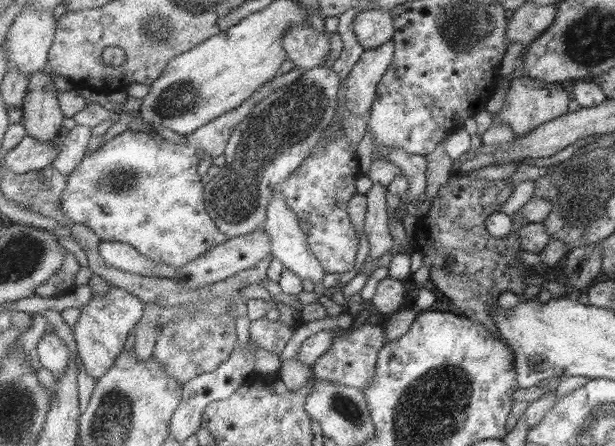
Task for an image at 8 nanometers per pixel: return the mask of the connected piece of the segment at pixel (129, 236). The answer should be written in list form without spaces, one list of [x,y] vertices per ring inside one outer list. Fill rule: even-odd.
[[[295,66],[286,73],[275,75],[268,84],[264,84],[253,92],[249,100],[218,115],[195,131],[192,130],[190,134],[184,134],[186,137],[184,142],[170,142],[170,140],[162,139],[158,134],[134,131],[129,128],[113,136],[97,150],[85,154],[78,166],[67,174],[64,190],[58,196],[58,205],[62,213],[72,222],[90,228],[101,241],[126,243],[146,258],[174,266],[174,268],[184,266],[213,246],[222,244],[227,240],[226,236],[217,230],[214,221],[206,215],[204,208],[203,186],[199,183],[200,177],[196,172],[198,152],[212,158],[223,154],[230,131],[248,116],[252,106],[276,88],[297,80],[302,71],[304,70]]]

